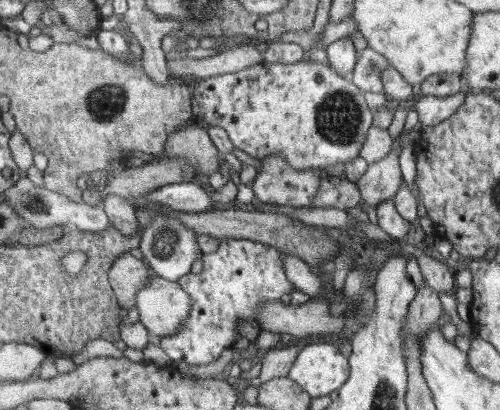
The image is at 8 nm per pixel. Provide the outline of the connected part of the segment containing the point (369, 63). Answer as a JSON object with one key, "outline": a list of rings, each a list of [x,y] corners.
{"outline":[[[368,46],[361,52],[351,80],[364,92],[383,92],[383,71],[391,67],[387,56]]]}

